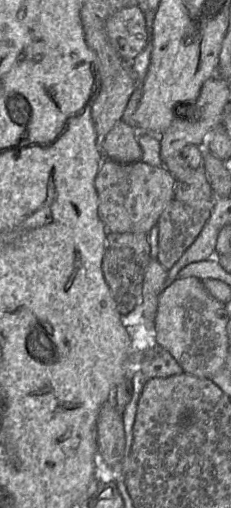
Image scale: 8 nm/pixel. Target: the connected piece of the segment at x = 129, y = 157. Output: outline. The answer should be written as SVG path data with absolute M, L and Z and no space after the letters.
M120 119L102 142L105 158L120 163L139 161L142 157L142 149L138 142L137 131Z

